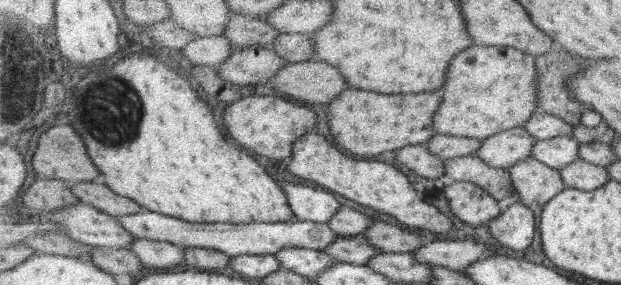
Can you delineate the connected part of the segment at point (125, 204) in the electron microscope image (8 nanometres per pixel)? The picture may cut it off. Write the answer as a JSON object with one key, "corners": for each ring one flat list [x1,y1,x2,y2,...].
{"corners":[[102,179,71,184,74,194,83,202,98,207,106,214,120,218,141,211,141,204,134,199,115,193]]}

